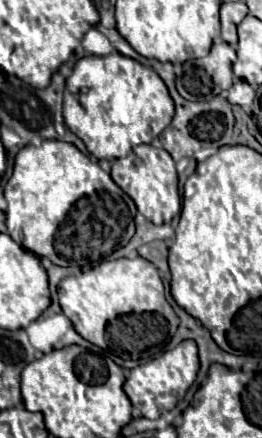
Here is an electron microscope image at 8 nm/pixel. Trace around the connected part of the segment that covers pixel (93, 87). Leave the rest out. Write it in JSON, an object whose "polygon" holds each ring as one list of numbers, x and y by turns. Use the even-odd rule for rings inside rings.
{"polygon":[[120,52,108,56,86,56,68,78,64,90,66,126,86,144,98,160,116,160,132,152,138,144,150,144,172,120,174,102,162,78],[88,88,88,92,80,92]]}

